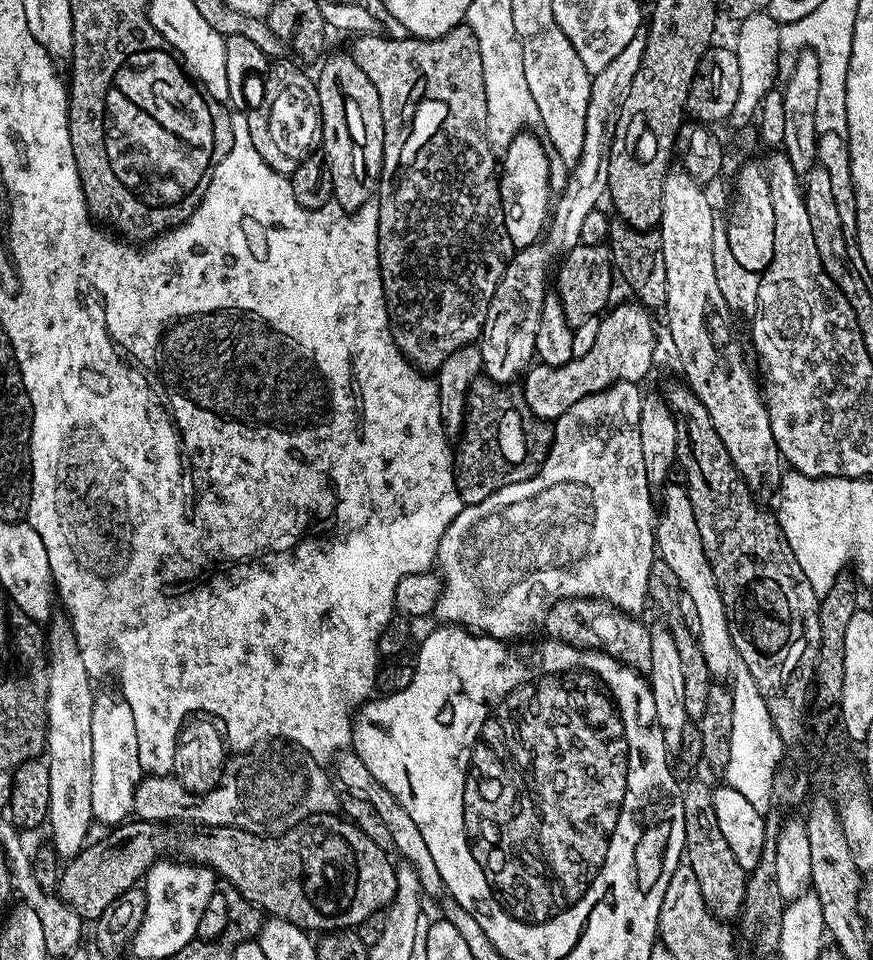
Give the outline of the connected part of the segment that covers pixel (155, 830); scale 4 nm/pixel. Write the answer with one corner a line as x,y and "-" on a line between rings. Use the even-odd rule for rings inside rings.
316,813
280,836
259,836
240,828
209,827
207,830
194,830
198,832
180,836
168,844
168,836
163,830
159,823
132,818
113,827
108,840
89,843
63,865
64,873
60,876
58,889
60,899
70,904
81,920
95,922
102,910
118,898
118,894
137,887
143,881
152,865
167,853
164,852
167,848
181,861
212,869
221,881
232,884
242,898
255,904
269,917
294,922
294,926
309,934
355,930
370,918
370,914
384,912
396,893
396,864
388,861
391,860
389,853
380,850
360,828
340,814

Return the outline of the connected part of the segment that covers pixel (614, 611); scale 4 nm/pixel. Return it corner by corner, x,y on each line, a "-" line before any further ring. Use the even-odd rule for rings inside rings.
593,596
582,598
566,598
551,608
544,615
543,631
548,631
555,639
564,644
572,644
575,648
595,646
607,656
636,669
641,674
650,670
651,634
649,625
643,624
635,615
623,612
605,600
595,600

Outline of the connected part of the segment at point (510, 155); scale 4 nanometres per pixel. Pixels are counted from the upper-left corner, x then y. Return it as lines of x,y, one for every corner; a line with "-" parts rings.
523,130
513,138
502,155
498,176
503,224
506,226
507,239
515,249
536,243
543,235
550,216
550,156
547,149
544,150
541,142
532,134
534,133
531,131

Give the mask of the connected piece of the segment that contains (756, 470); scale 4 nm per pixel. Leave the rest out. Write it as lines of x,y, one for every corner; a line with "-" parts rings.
683,170
669,171
662,186
662,218
658,231
662,238
662,258
666,261
668,332
672,335
672,344
680,355
681,366
684,367
683,379
700,399
702,406
706,406
706,414
710,414
710,422
714,422
714,430
718,430
718,438
722,438
726,454
730,454
730,462
734,462
738,474
752,493
775,493
780,486
782,457
778,442
774,442
774,434
770,430
768,406
762,395
761,385
759,388
752,381
752,376
744,365
744,348
736,337
734,313
715,280
714,228
718,220
717,217
712,217
712,204
704,192
707,191

